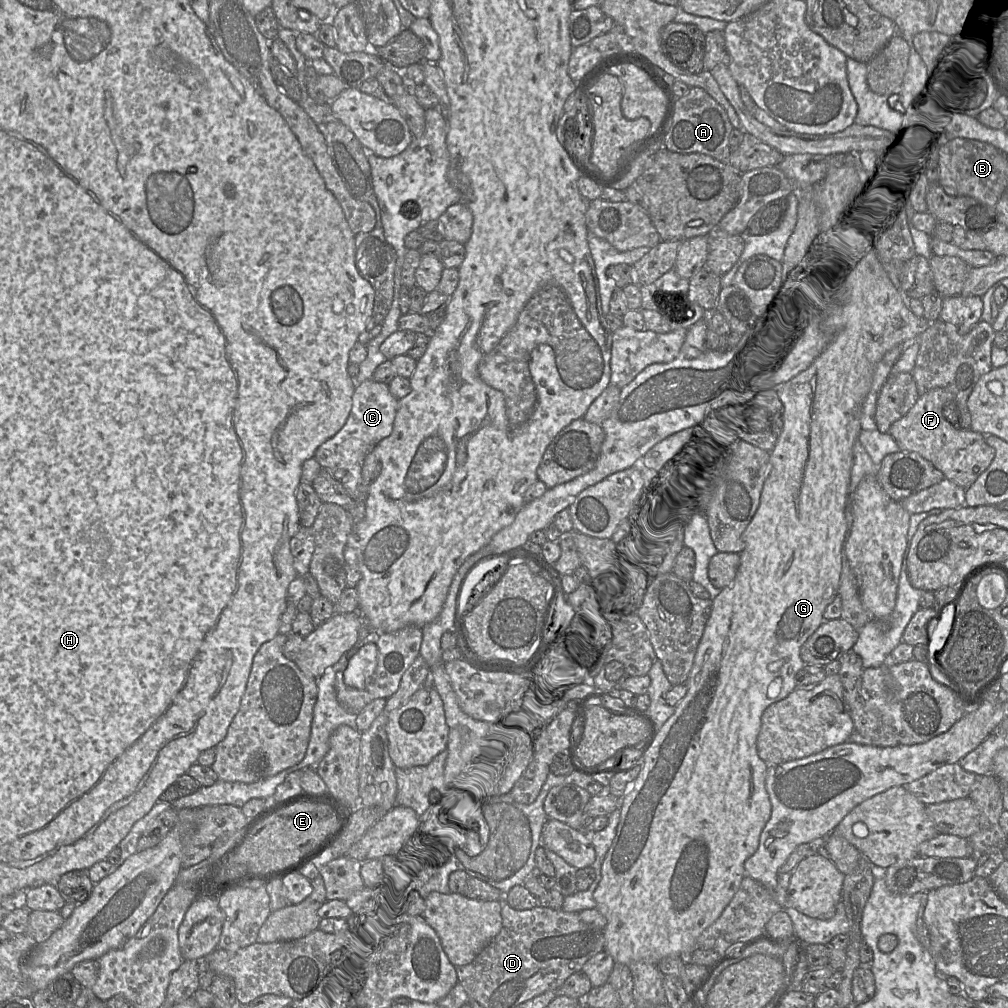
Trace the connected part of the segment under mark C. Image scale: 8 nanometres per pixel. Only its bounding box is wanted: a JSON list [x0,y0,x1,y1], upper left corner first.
[314,379,398,501]

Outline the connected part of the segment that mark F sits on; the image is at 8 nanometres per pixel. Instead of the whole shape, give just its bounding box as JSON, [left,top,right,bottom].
[889,388,995,489]

